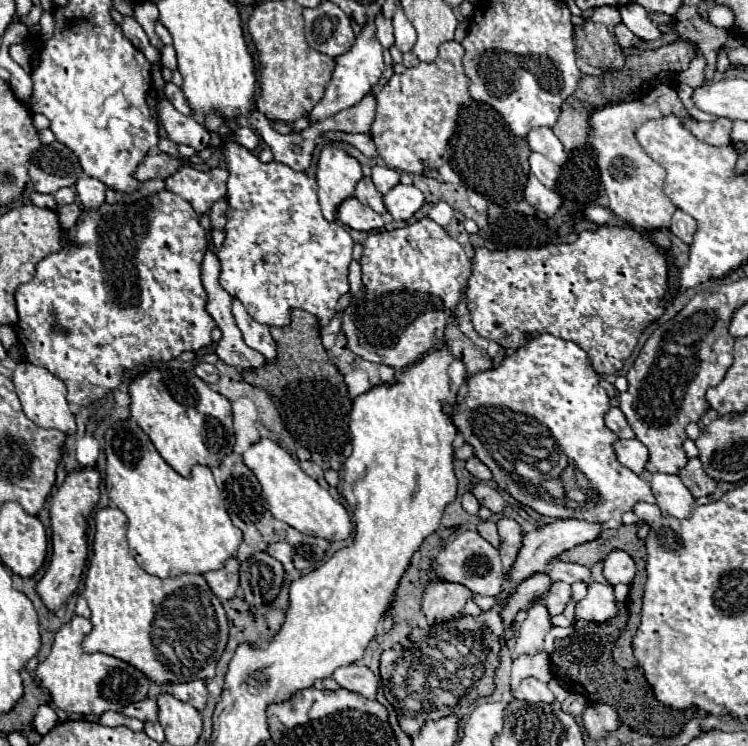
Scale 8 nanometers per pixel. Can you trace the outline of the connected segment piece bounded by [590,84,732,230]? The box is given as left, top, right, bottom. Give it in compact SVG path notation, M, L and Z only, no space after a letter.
M660 84L646 96L634 102L622 102L622 104L610 104L600 110L596 110L590 116L590 126L592 126L592 150L596 152L598 158L598 168L600 168L600 178L602 178L603 190L598 199L598 203L610 208L618 218L626 220L632 228L640 230L656 230L656 228L670 228L670 218L678 210L668 196L664 196L664 168L656 164L644 148L640 148L640 142L636 140L636 128L640 124L646 124L648 120L656 120L660 116L680 116L684 120L684 126L698 138L704 140L706 144L712 146L728 146L732 144L730 140L730 130L732 122L728 118L718 118L714 122L698 122L694 120L682 100L678 98L676 90Z

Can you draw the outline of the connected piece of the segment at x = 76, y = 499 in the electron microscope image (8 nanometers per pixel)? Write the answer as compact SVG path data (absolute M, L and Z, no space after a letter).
M94 468L74 470L66 476L64 484L50 500L50 518L52 518L52 560L44 576L36 584L36 592L46 604L50 612L58 612L62 604L74 594L80 584L86 558L88 558L88 540L86 540L86 516L90 516L92 508L100 500L100 474Z

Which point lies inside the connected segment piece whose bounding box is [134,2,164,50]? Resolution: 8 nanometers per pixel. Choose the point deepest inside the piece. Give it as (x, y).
(146, 14)

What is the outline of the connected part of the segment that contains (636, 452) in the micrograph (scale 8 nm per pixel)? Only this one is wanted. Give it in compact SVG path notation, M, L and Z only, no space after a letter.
M636 438L618 440L614 444L614 452L616 452L622 466L630 468L636 474L644 474L644 464L648 460L648 450L640 440L636 440Z

